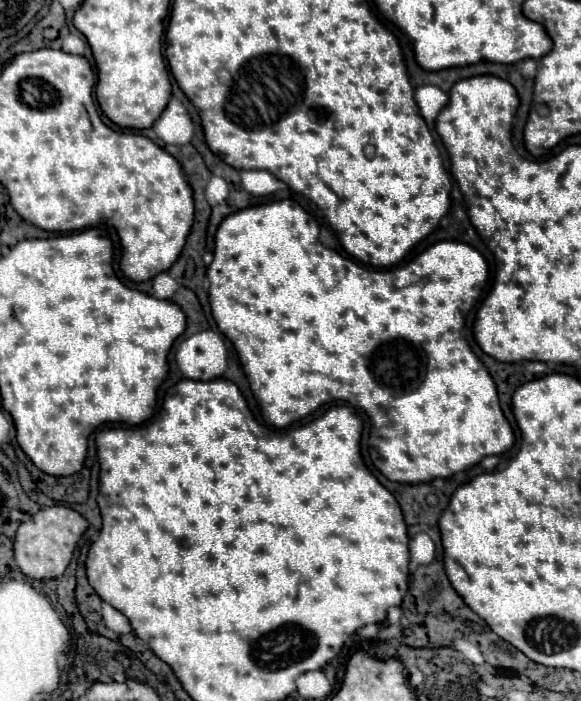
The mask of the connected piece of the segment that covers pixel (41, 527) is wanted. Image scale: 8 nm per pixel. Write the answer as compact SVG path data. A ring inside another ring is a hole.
M52 506L42 508L36 516L22 522L14 536L14 562L20 572L32 580L52 580L60 578L72 560L72 552L76 542L88 528L88 522L66 506ZM38 552L38 556L36 556Z

